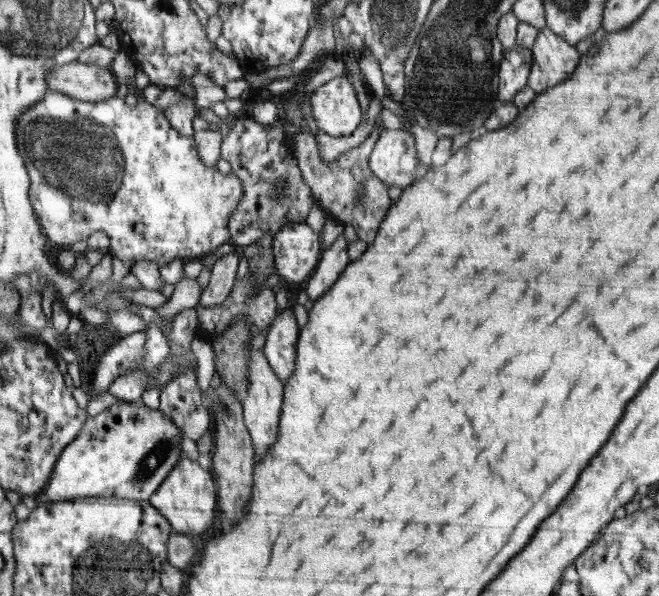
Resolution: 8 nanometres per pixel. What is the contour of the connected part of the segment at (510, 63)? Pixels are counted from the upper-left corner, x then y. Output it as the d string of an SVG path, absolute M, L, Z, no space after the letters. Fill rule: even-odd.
M516 44L503 51L499 79L499 100L502 104L513 102L516 94L527 87L533 64L530 48Z

